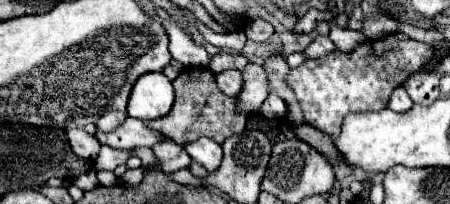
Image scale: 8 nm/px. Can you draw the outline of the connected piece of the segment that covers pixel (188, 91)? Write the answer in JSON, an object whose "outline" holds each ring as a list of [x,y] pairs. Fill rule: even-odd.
{"outline":[[[184,69],[176,79],[174,79],[174,91],[176,91],[176,101],[170,111],[170,115],[150,121],[148,125],[168,139],[176,141],[178,145],[196,141],[200,137],[210,137],[216,143],[224,143],[226,137],[240,133],[246,125],[246,111],[238,111],[238,99],[230,99],[224,95],[216,81],[214,75],[208,69]]]}

